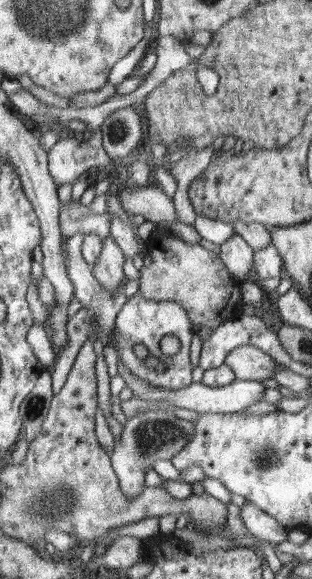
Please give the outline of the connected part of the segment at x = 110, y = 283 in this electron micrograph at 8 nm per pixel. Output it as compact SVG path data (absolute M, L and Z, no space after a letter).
M107 236L102 242L102 250L92 266L93 276L103 285L103 289L109 292L121 290L126 276L123 274L123 265L126 262L124 252L114 242L111 236Z

